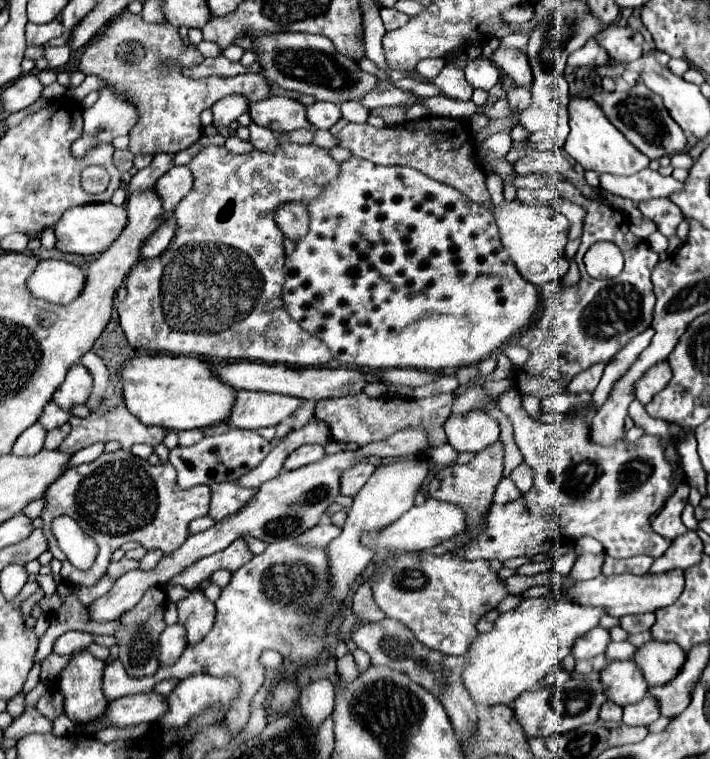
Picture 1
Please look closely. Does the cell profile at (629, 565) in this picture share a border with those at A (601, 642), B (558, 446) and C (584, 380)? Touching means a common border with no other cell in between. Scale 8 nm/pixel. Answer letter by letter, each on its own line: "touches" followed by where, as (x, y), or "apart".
A: apart
B: touches (630, 557)
C: apart

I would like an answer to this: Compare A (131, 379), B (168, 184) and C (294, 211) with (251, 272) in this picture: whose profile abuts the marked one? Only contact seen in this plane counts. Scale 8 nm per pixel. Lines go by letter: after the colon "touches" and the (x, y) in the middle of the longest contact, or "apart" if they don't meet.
A: touches (177, 354)
B: touches (190, 188)
C: touches (278, 208)

